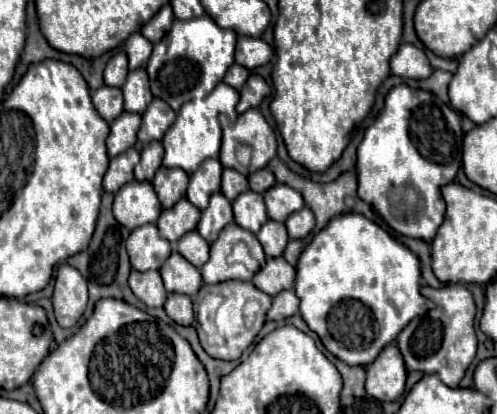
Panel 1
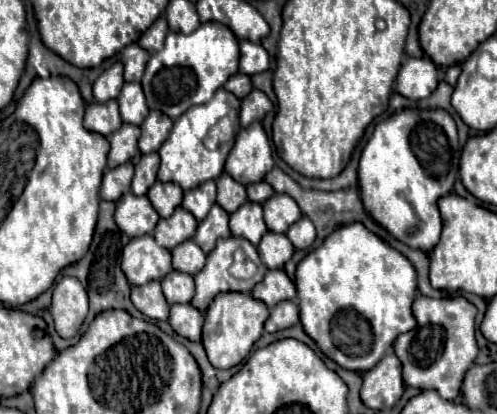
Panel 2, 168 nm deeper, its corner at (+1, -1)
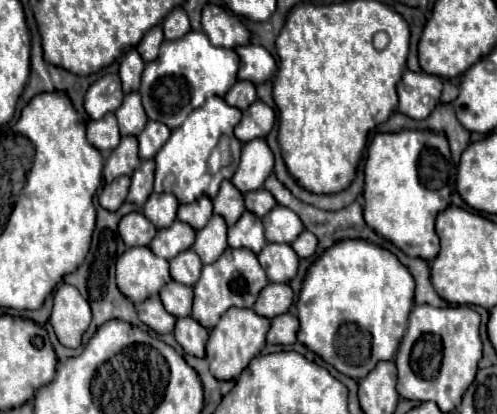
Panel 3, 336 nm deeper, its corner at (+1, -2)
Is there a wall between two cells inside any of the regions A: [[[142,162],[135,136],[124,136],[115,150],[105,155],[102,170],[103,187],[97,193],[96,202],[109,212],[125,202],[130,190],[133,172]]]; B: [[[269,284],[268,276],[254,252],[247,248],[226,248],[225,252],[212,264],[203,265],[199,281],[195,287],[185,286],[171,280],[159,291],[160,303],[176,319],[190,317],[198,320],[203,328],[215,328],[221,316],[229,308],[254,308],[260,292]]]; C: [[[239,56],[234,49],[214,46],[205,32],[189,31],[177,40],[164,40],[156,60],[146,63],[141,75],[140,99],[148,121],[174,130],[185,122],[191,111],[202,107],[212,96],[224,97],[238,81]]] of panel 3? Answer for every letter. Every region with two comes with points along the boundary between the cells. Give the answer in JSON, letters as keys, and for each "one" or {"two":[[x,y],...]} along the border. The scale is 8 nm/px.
{"A":{"two":[[130,176],[119,175],[110,182],[103,184]]},"B":{"two":[[193,287],[192,302],[190,316]]},"C":"one"}

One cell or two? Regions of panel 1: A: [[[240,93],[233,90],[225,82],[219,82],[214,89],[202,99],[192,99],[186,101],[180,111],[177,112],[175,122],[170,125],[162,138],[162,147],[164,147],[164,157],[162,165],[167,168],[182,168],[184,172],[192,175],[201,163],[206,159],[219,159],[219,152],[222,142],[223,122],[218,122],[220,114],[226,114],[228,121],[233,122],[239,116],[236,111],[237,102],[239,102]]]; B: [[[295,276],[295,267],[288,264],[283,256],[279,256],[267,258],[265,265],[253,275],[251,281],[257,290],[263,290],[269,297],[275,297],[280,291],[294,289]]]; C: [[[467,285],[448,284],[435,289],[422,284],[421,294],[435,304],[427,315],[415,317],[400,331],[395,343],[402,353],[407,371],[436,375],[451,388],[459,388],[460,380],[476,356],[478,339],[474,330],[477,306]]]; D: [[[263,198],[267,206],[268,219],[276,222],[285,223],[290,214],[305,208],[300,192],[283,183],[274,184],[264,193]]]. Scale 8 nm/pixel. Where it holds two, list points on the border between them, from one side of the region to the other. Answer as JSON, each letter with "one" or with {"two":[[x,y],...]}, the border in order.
{"A":"one","B":"one","C":"one","D":"one"}

